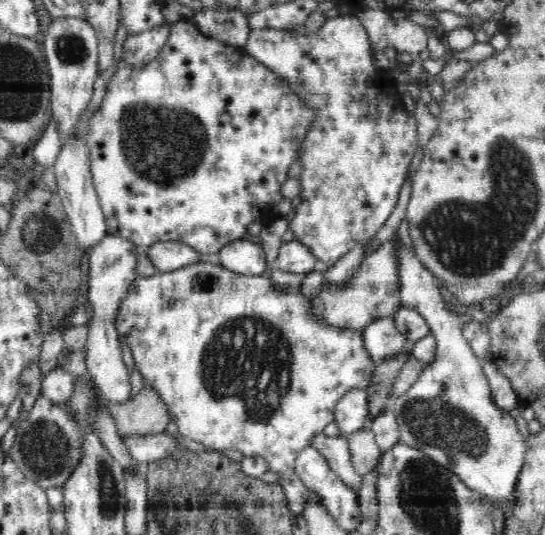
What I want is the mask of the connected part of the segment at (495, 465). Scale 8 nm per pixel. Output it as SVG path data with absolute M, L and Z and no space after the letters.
M397 236L396 242L398 242L398 247L395 252L398 256L398 264L400 264L398 265L398 280L400 280L401 305L415 309L424 317L437 342L434 361L424 367L416 383L404 395L395 397L390 404L399 425L401 442L415 447L437 464L443 464L472 491L484 496L492 505L502 508L506 513L513 506L516 483L524 465L527 450L526 439L518 430L519 419L510 416L505 409L496 405L482 364L463 337L464 323L470 321L471 315L466 313L458 317L448 312L444 297L440 292L441 281L417 259L413 249L404 248Z

